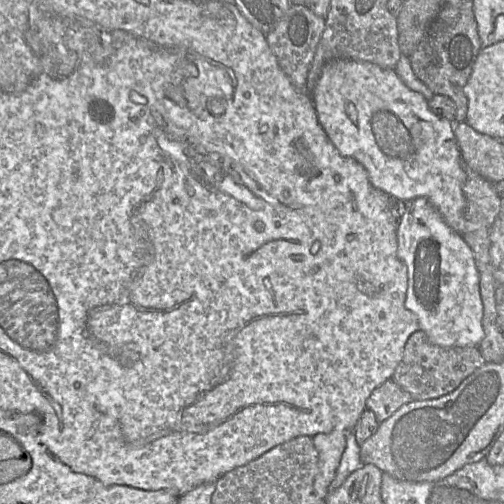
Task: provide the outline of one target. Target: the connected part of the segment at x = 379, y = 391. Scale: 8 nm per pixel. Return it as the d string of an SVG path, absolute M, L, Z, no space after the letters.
M390 379L373 390L366 401L366 409L373 411L381 423L411 401L411 395Z

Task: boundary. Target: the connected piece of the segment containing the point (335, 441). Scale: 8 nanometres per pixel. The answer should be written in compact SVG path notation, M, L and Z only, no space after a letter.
M334 430L313 437L319 457L319 471L314 480L314 491L319 498L326 499L329 493L328 487L335 477L349 432L351 431Z

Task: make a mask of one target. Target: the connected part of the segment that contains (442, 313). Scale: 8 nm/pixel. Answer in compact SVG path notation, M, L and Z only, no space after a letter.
M424 197L401 204L398 257L407 268L405 308L413 312L429 341L441 347L478 347L484 338L479 271L473 252Z

